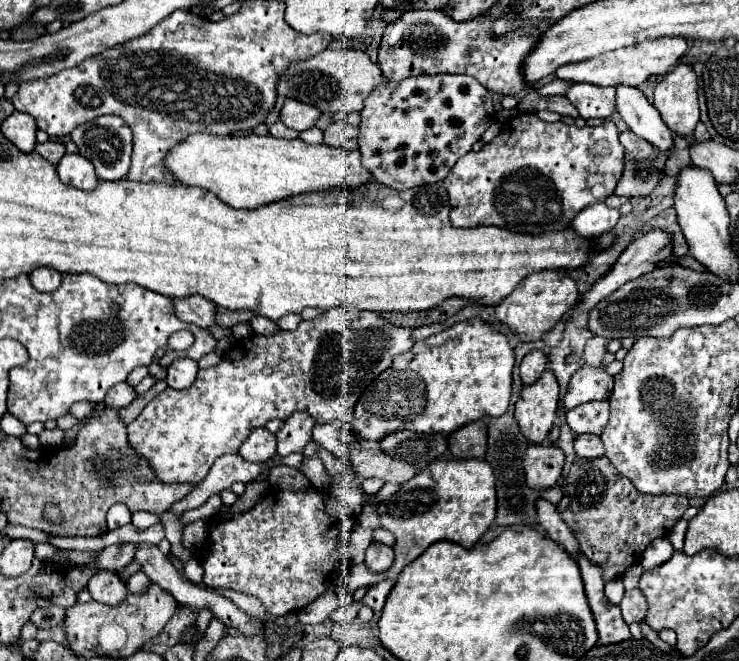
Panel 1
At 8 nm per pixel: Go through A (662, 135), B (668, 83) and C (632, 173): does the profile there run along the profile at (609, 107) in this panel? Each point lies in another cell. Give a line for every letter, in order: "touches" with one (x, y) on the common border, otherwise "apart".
A: touches (615, 99)
B: apart
C: apart

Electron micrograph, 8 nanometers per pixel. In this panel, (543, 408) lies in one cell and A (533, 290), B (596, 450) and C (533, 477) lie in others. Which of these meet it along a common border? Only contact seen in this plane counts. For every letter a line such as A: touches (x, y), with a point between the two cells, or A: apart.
A: apart
B: apart
C: touches (537, 443)

